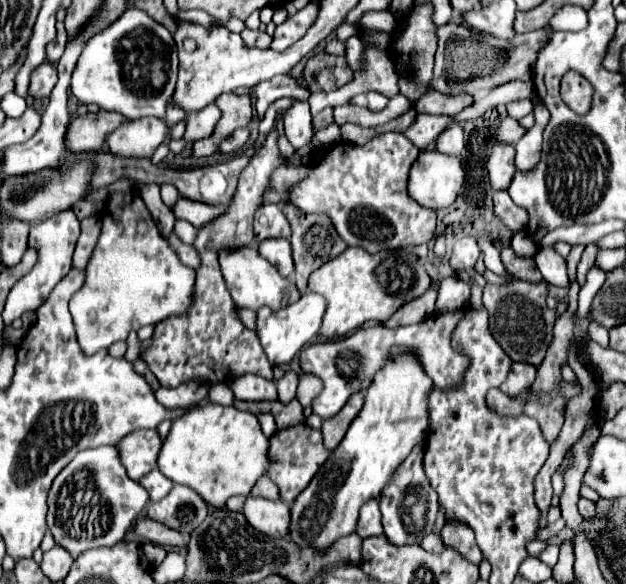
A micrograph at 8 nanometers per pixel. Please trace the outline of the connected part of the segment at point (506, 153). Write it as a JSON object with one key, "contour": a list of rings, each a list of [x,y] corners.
{"contour":[[[495,144],[487,160],[487,170],[491,188],[507,190],[515,174],[515,148],[509,144]]]}

